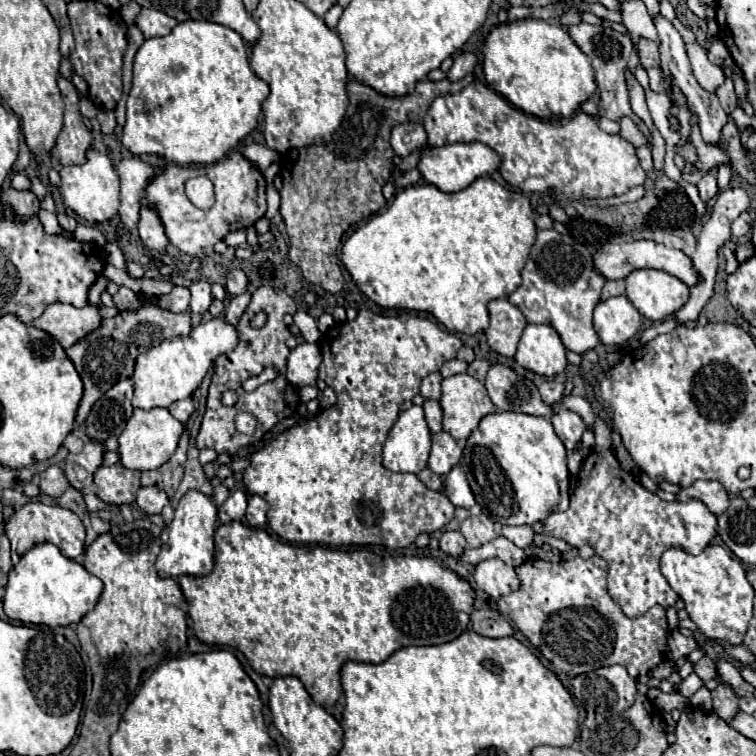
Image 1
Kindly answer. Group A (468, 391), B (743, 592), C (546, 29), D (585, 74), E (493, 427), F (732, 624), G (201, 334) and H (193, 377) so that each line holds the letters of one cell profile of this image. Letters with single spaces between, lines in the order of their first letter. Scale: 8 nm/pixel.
A
B F
C D
E
G H

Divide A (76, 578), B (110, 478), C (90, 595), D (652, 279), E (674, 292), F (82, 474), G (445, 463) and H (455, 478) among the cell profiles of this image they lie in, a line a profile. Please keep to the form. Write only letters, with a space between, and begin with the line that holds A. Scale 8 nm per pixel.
A C
B
D E
F
G
H

